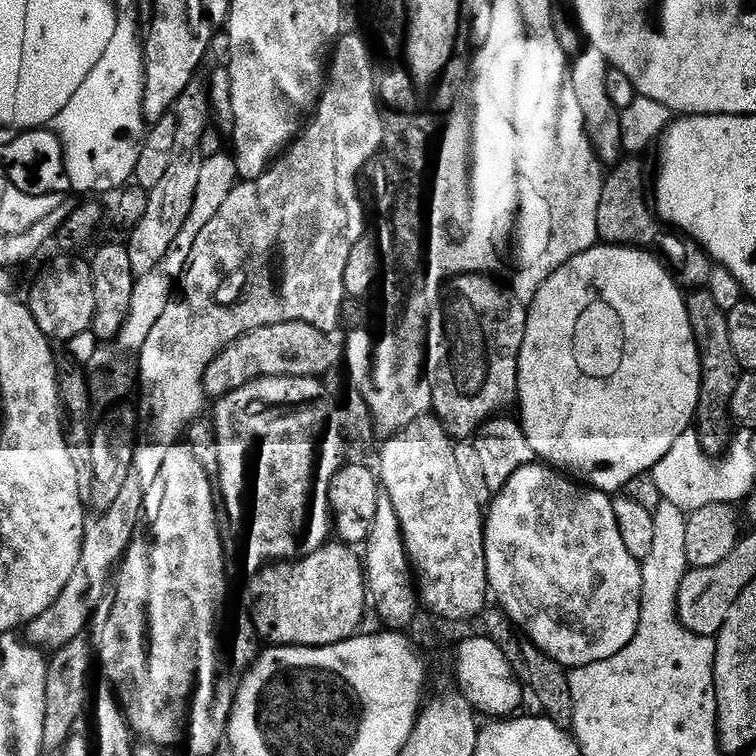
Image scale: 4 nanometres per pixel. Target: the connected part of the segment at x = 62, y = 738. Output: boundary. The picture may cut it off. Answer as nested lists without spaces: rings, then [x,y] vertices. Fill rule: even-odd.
[[[87,631],[80,633],[76,638],[72,638],[70,642],[55,649],[52,654],[54,656],[49,657],[46,680],[46,719],[43,727],[43,744],[45,751],[51,752],[51,750],[56,750],[56,752],[58,752],[63,749],[65,742],[74,734],[74,726],[79,720],[87,700],[89,703],[90,692],[88,696],[88,676],[92,664],[94,666],[96,656],[93,637],[91,640],[89,636],[90,634]]]

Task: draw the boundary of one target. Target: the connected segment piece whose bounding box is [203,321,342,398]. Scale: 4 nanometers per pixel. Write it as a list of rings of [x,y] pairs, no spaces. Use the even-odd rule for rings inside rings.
[[[302,321],[282,322],[278,325],[262,326],[250,330],[226,345],[216,357],[209,362],[204,372],[204,395],[208,398],[219,398],[260,380],[264,376],[311,376],[318,378],[322,372],[328,372],[342,360],[342,348],[332,341],[329,333],[318,330],[312,324]],[[295,348],[308,348],[308,356],[296,356]]]

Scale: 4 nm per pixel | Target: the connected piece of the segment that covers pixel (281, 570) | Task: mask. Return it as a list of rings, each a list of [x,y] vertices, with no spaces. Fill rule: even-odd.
[[[329,542],[314,554],[299,560],[285,560],[269,564],[251,577],[252,612],[250,619],[258,630],[261,641],[268,646],[285,648],[321,648],[349,640],[361,631],[364,607],[369,607],[370,593],[366,587],[366,564],[355,556],[353,549],[343,542]]]

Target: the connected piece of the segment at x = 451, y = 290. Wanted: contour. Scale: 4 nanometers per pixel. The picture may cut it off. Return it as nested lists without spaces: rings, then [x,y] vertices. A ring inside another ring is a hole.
[[[488,274],[455,276],[445,283],[438,303],[428,313],[424,371],[432,391],[432,412],[457,441],[475,437],[486,421],[499,417],[503,408],[517,403],[518,358],[526,334],[528,314],[525,305],[507,287],[495,284]]]

